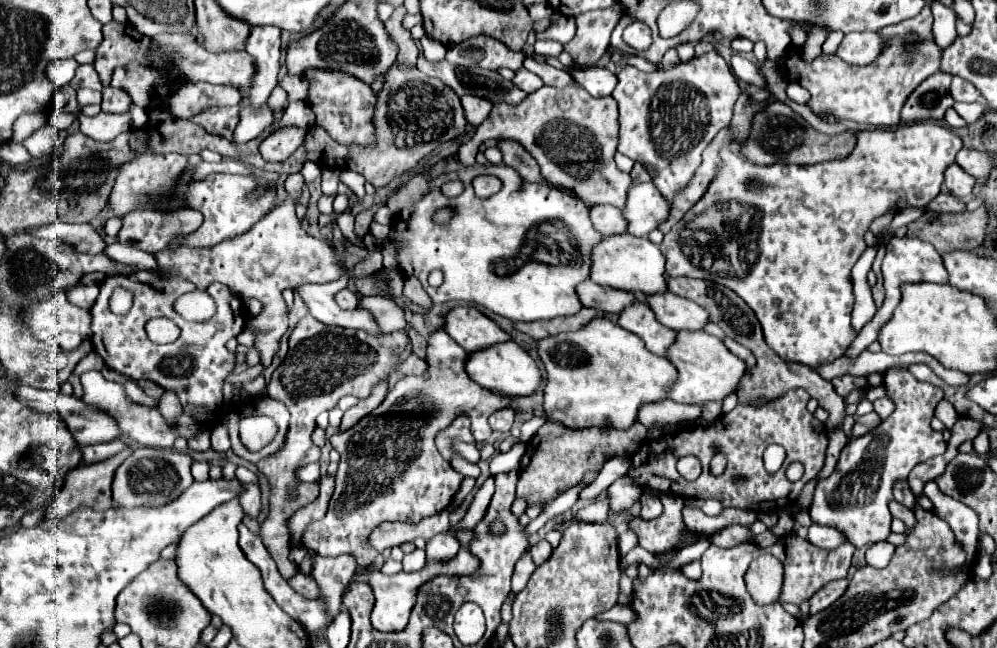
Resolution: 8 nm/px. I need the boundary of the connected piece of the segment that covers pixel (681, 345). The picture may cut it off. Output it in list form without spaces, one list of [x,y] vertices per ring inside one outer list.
[[[678,330],[674,344],[668,348],[666,358],[678,370],[676,380],[672,382],[666,396],[680,404],[702,404],[706,400],[722,400],[730,392],[736,392],[736,386],[746,370],[744,362],[730,354],[720,338],[710,336],[702,330]]]

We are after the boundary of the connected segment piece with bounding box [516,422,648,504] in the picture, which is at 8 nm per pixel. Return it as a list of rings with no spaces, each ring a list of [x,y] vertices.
[[[546,422],[536,436],[528,442],[528,450],[522,456],[520,462],[520,480],[518,480],[518,492],[516,496],[526,498],[532,502],[550,502],[570,486],[576,486],[584,472],[604,464],[608,456],[630,456],[642,442],[646,442],[646,426],[632,424],[628,430],[610,430],[602,432],[600,428],[582,428],[582,430],[570,430],[562,426],[560,422]]]

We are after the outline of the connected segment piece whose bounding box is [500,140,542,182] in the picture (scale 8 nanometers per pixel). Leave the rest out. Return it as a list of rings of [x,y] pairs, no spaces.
[[[502,140],[500,142],[502,148],[502,158],[506,164],[510,164],[524,182],[542,182],[538,164],[534,162],[534,158],[526,152],[526,148],[520,142],[510,142],[510,140]]]

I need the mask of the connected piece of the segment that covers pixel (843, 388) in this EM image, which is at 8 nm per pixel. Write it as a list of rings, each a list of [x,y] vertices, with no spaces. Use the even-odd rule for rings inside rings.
[[[844,374],[844,376],[834,378],[832,384],[834,384],[834,388],[836,388],[836,392],[838,392],[840,396],[846,396],[846,394],[850,394],[850,392],[856,390],[856,388],[866,386],[866,378],[864,378],[864,376],[850,376],[850,374]]]

